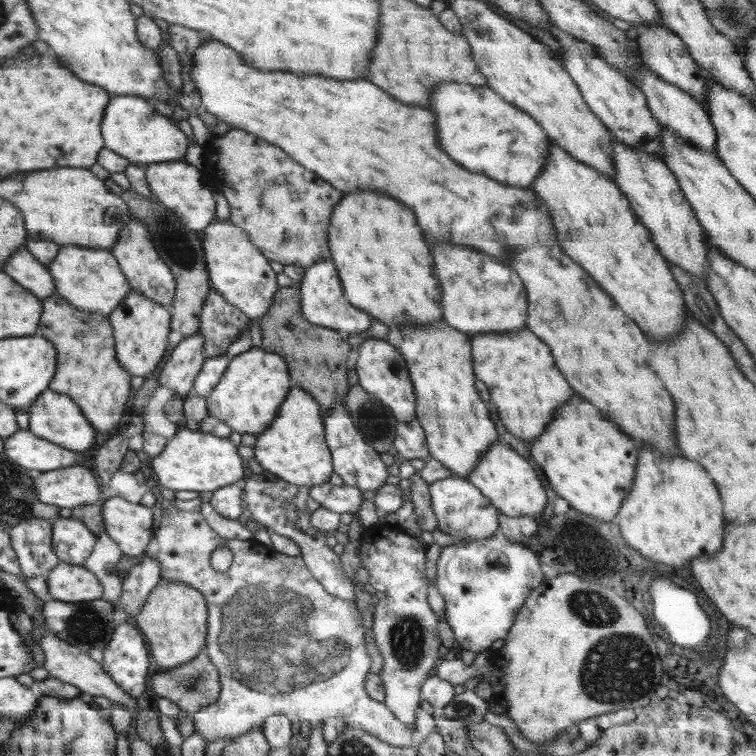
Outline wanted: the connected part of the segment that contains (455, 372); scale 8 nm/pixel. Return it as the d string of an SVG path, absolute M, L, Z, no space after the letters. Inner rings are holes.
M432 322L426 325L404 325L400 327L400 352L404 359L408 358L408 365L412 366L412 382L416 382L416 419L423 425L426 431L427 446L430 448L430 458L440 461L448 467L454 476L468 478L470 471L476 467L476 463L484 456L484 451L498 441L498 434L494 430L494 424L488 416L488 408L483 398L478 396L474 382L474 368L470 356L470 340L464 331L450 328L445 322Z

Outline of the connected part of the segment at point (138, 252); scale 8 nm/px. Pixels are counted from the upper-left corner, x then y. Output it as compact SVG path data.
M132 218L127 226L120 229L119 240L112 245L111 253L119 262L119 266L130 283L131 290L146 295L154 301L170 305L175 300L176 281L168 265L160 259L154 243L150 241L148 227L143 222Z

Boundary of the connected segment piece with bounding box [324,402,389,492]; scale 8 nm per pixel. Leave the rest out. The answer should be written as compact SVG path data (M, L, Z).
M336 403L326 409L324 415L324 434L327 435L328 446L331 447L332 458L335 460L335 471L348 486L356 487L362 492L373 490L376 492L382 485L386 485L388 472L386 464L380 459L380 452L366 444L360 432L354 427L352 417L346 409L346 404Z

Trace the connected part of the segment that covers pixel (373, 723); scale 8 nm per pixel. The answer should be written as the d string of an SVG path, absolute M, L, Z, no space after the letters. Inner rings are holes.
M163 505L158 508L155 556L161 565L161 583L184 582L200 591L208 605L205 647L210 661L216 665L221 680L221 694L216 703L193 713L196 731L206 739L206 744L218 738L233 739L260 729L268 717L284 714L296 726L304 720L310 722L312 729L328 718L343 718L347 726L360 728L390 746L411 746L413 729L396 718L390 708L370 698L364 688L372 660L366 647L362 614L355 601L341 600L329 594L308 571L300 555L281 554L271 545L262 545L256 552L256 546L261 545L256 538L224 540L198 512L174 510ZM220 545L226 545L234 555L232 566L224 573L216 572L209 562L212 553Z

